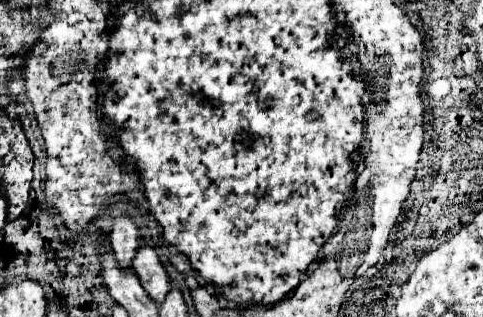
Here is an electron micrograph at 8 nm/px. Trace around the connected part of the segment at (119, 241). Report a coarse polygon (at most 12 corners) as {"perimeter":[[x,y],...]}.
{"perimeter":[[131,216],[115,218],[109,234],[119,266],[129,268],[139,246]]}

